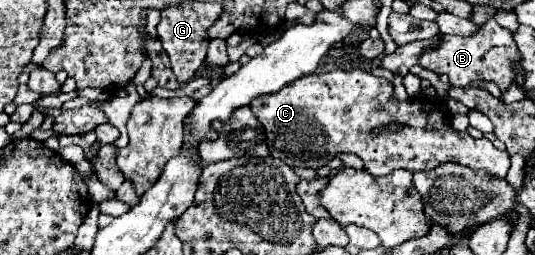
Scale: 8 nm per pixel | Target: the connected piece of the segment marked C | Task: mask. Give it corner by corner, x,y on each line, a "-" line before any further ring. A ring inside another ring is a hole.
334,70
326,74
308,74
294,82
290,82
286,88
272,92
270,96
258,96
250,102
250,110
254,116
262,122
266,130
266,142
272,158
286,162
288,166
304,166
304,168
320,168
328,160
332,160
340,152
352,152
362,158
364,168
372,176
386,176
396,168
404,168
410,172
418,170
432,170
438,164
444,162
456,162
462,166
468,166
472,170
484,170
490,176
506,178
506,172
510,168
508,152
500,152
494,148
494,144
486,138
474,140
468,132
456,132
450,126
450,114
444,108
442,102
428,102
422,98
410,98
402,104
390,104
388,98
392,96
394,88
388,80
378,78
366,70
-
386,122
402,122
406,124
400,132
384,132
378,136
372,136
372,128
386,124

